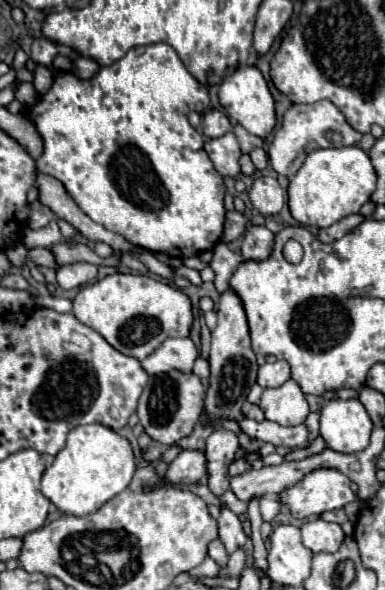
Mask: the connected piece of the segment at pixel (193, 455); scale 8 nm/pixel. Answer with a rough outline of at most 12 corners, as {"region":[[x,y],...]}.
{"region":[[203,449],[181,451],[165,481],[197,483],[205,473]]}

